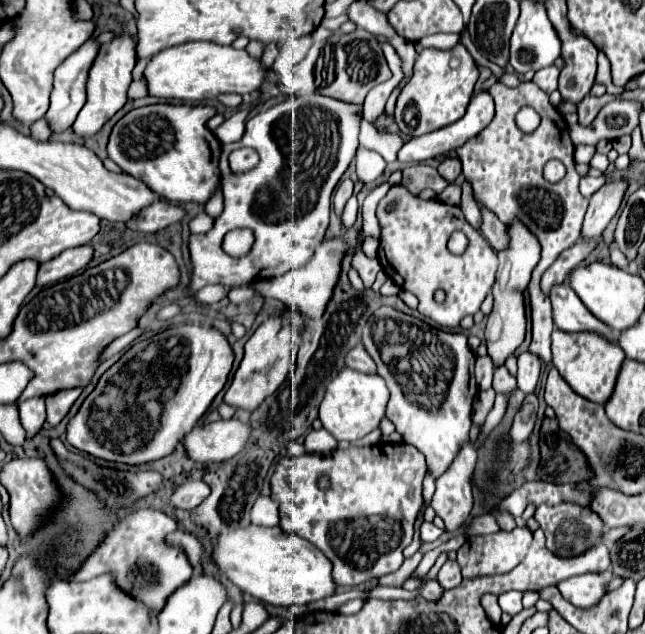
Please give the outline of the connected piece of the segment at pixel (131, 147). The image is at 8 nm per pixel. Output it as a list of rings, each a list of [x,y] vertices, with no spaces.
[[[150,104],[130,110],[120,118],[112,130],[108,142],[108,156],[130,176],[142,180],[150,190],[170,202],[200,202],[206,204],[212,194],[222,188],[222,176],[218,168],[218,138],[208,130],[208,120],[216,114],[212,106],[188,106],[188,104]]]

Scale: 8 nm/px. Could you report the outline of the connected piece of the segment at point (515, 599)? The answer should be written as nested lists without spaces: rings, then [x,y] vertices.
[[[508,591],[500,594],[500,608],[512,617],[522,611],[522,593],[521,591]]]

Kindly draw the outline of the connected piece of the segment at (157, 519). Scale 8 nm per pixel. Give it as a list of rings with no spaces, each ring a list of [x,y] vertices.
[[[136,510],[128,514],[116,530],[112,530],[100,548],[82,564],[82,568],[68,576],[70,580],[86,580],[106,572],[116,576],[116,584],[142,600],[156,614],[162,610],[166,598],[192,576],[192,566],[178,548],[166,546],[164,536],[176,530],[176,520],[162,510]]]

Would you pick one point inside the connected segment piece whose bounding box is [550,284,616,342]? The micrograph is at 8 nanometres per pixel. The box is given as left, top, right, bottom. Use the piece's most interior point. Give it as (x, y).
(570, 315)

